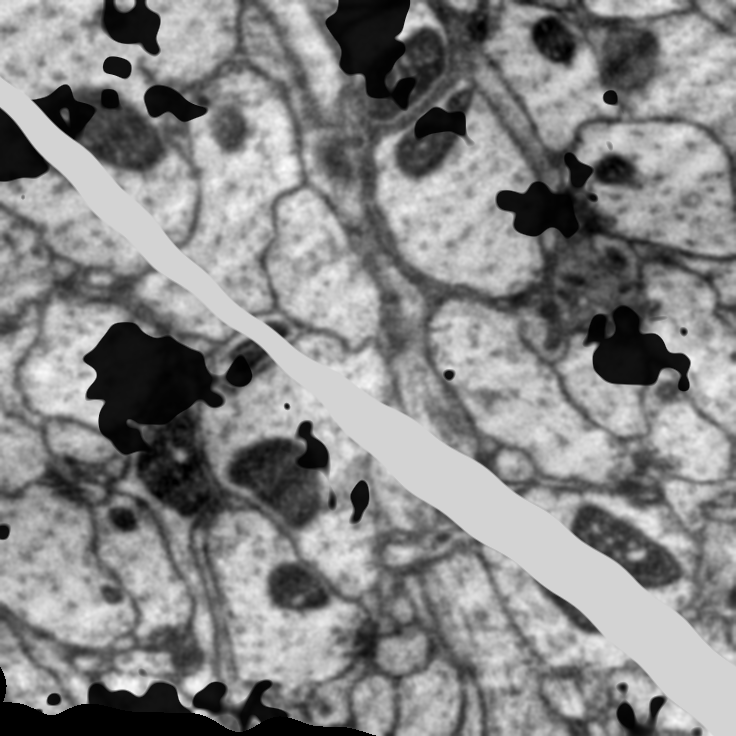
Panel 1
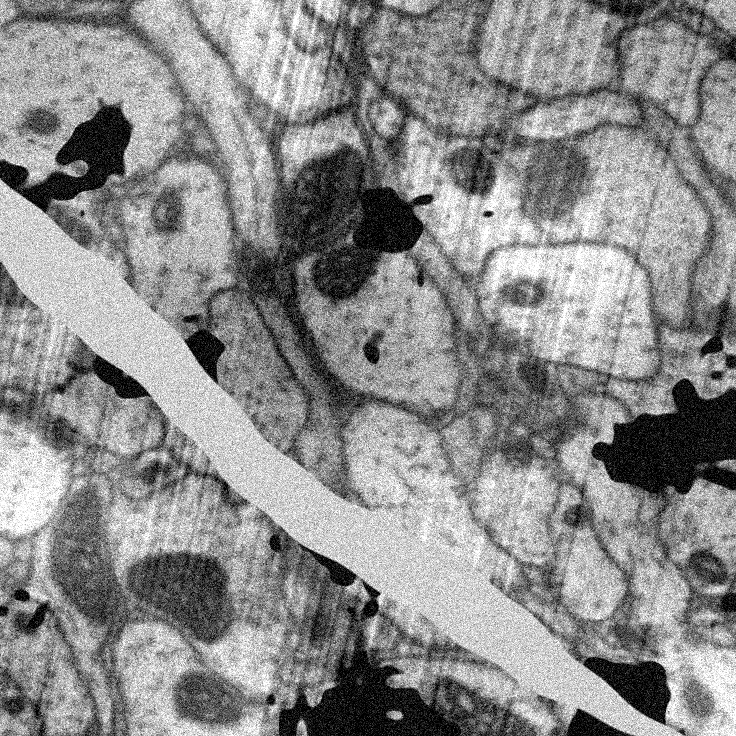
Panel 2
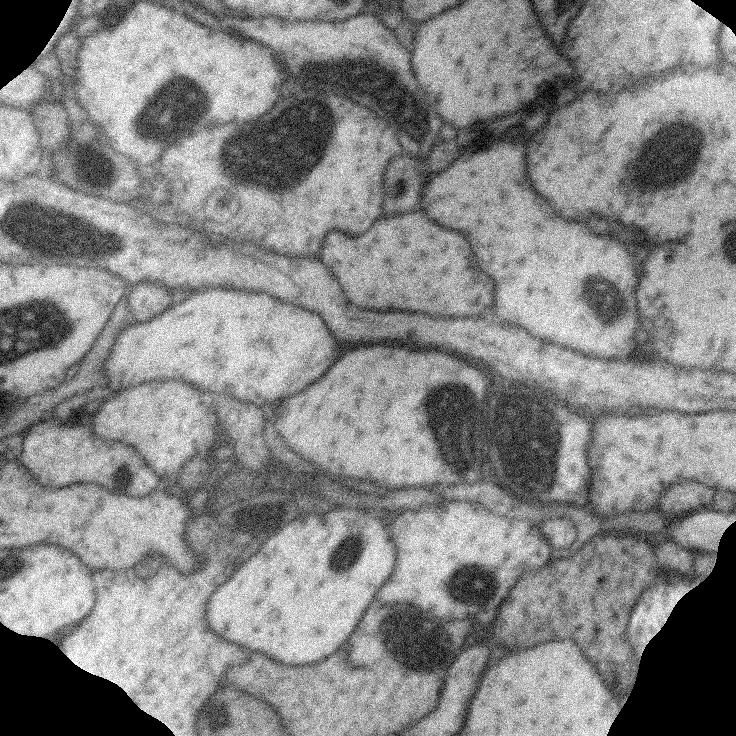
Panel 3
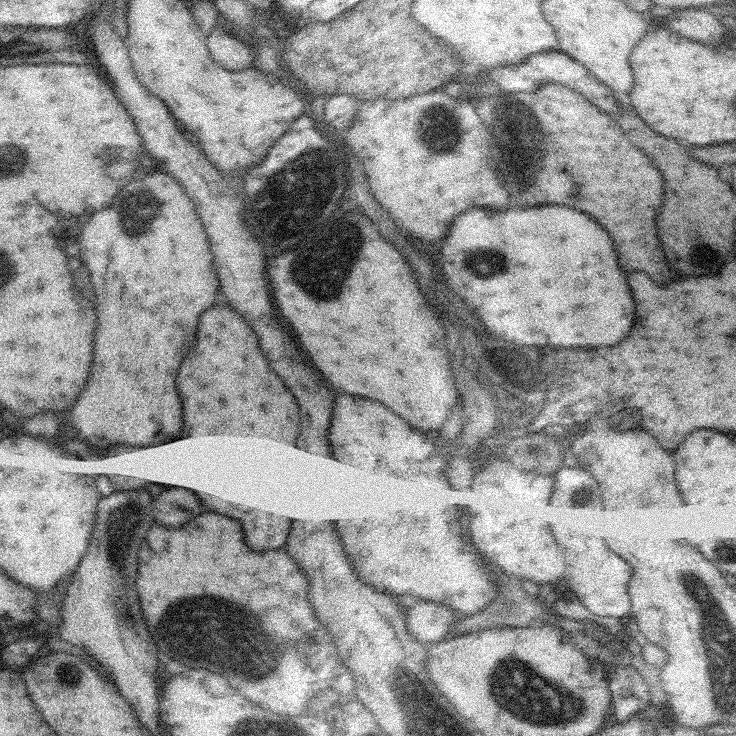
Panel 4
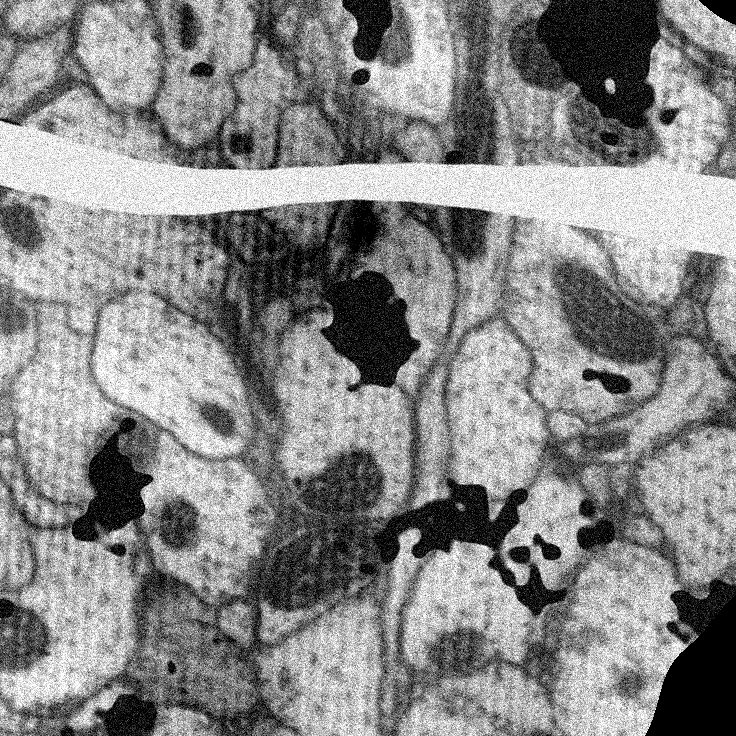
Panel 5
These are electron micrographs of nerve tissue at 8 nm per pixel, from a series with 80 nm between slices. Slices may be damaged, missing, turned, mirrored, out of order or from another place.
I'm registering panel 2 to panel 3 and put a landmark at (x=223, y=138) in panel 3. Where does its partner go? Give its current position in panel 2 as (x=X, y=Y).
(x=205, y=645)

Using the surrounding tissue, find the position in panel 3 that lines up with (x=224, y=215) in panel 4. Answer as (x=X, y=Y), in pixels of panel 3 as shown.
(x=554, y=373)

